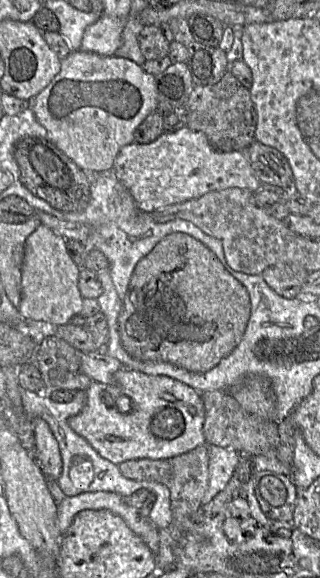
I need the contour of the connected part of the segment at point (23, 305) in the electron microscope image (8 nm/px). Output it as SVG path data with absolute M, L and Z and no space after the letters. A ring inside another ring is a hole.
M39 225L25 241L21 273L21 302L18 307L23 320L44 321L54 326L70 323L71 318L82 312L83 297L78 287L79 267L70 258L66 249L66 239Z

